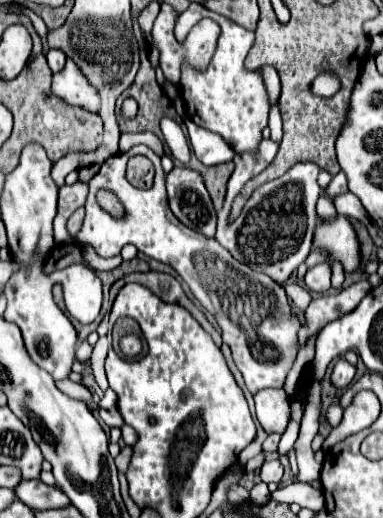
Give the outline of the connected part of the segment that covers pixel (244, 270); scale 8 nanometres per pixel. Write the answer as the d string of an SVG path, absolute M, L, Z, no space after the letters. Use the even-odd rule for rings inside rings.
M136 145L130 151L126 151L126 153L118 153L114 157L108 157L102 163L100 171L96 173L96 177L90 179L90 195L86 199L86 205L84 205L86 217L84 217L84 223L82 223L80 231L74 235L74 243L92 247L100 257L120 255L120 249L126 243L132 243L132 245L138 247L140 253L144 253L144 255L148 255L148 257L152 257L156 261L162 261L162 263L170 265L182 277L182 281L190 287L192 295L200 301L200 305L206 311L210 311L214 315L214 319L218 321L218 325L222 329L222 339L224 339L226 345L230 345L232 359L234 359L238 371L242 373L248 391L250 393L258 393L260 389L282 387L284 385L284 379L286 379L286 375L288 375L288 371L290 371L290 367L292 367L292 363L296 359L296 353L298 353L298 329L300 329L300 319L292 311L292 307L288 303L288 297L284 293L284 287L278 285L278 283L274 283L268 275L256 273L248 265L236 261L216 239L208 239L208 237L200 235L198 231L192 231L186 225L182 225L172 215L167 190L164 187L164 177L166 177L166 173L162 171L160 157L152 149L148 149L146 145ZM132 155L146 155L154 163L154 167L156 167L156 179L154 179L152 189L136 189L136 187L132 187L128 183L128 179L126 179L126 161ZM100 189L112 191L118 197L118 201L124 207L124 217L112 217L110 213L106 213L98 205L96 193Z

